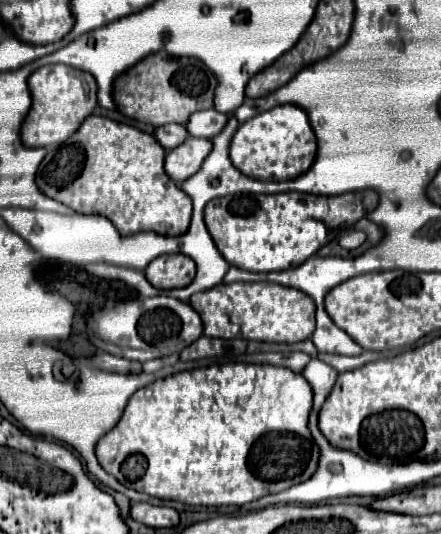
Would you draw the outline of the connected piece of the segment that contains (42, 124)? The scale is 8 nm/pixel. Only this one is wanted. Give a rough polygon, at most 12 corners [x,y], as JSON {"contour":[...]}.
{"contour":[[38,68],[22,124],[30,148],[62,144],[98,104],[96,80]]}

